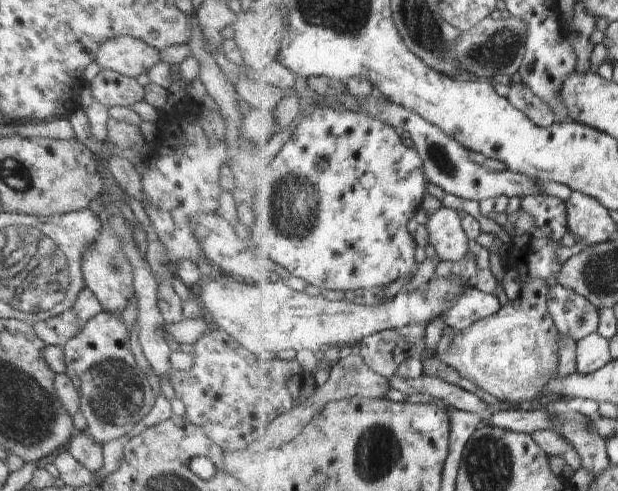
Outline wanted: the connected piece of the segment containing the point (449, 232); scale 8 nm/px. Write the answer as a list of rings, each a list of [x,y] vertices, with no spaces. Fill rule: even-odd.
[[[441,207],[426,224],[430,242],[443,262],[460,262],[470,255],[470,237],[456,209]]]

